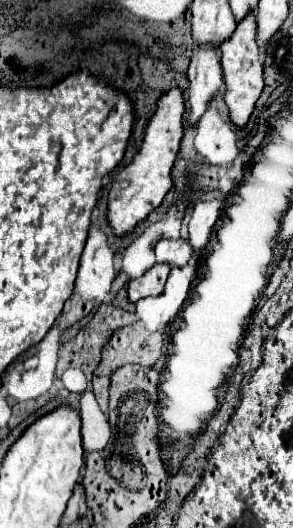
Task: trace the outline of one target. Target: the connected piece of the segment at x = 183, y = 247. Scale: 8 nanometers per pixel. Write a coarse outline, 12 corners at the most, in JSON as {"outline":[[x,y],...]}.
{"outline":[[159,240],[155,260],[185,266],[191,258],[191,244]]}

